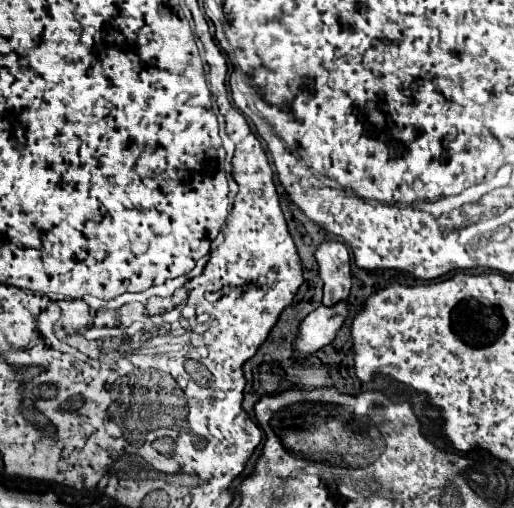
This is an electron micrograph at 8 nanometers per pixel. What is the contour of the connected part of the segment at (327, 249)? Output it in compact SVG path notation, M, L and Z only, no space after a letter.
M323 242L315 252L319 274L325 282L323 304L335 306L349 298L351 292L351 262L349 252L339 242Z

